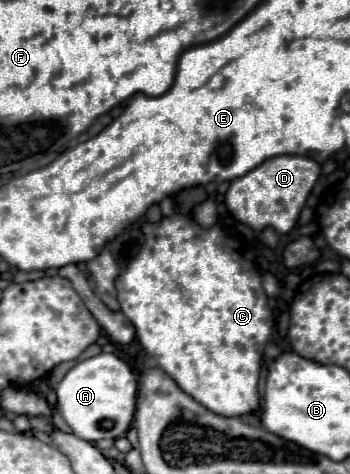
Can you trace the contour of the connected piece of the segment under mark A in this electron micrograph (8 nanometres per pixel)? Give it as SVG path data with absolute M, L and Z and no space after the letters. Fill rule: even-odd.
M98 354L94 358L78 362L60 380L56 388L56 406L64 416L72 432L88 442L98 442L106 438L122 438L132 424L136 410L136 390L138 380L132 368L114 354Z

